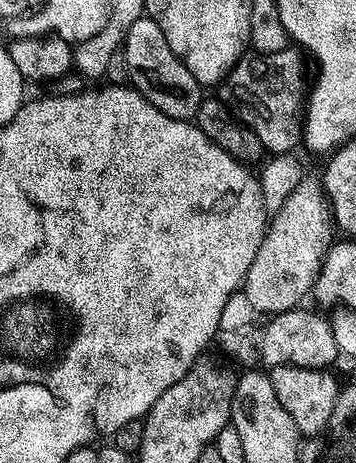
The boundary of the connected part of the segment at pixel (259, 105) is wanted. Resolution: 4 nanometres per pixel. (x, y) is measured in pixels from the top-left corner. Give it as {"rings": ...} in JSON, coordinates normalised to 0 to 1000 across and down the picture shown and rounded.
{"rings":[[[815,104],[795,112],[758,117],[691,114],[657,138],[638,171],[643,203],[666,218],[663,253],[697,272],[728,302],[736,326],[770,333],[823,333],[831,315],[851,307],[851,240],[862,227],[862,168],[857,177],[857,134],[848,110]]]}

